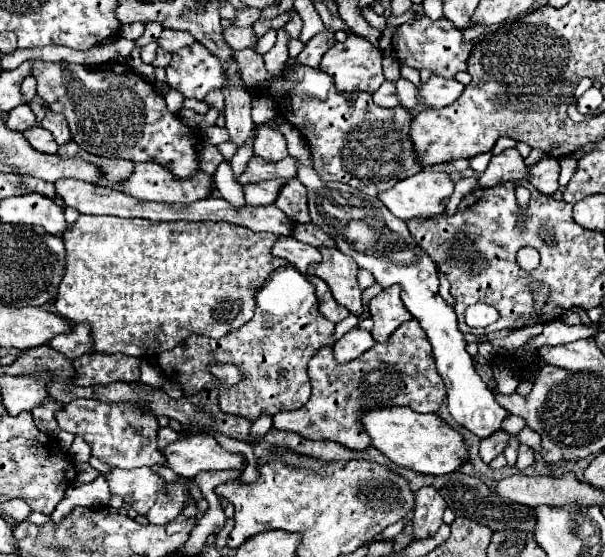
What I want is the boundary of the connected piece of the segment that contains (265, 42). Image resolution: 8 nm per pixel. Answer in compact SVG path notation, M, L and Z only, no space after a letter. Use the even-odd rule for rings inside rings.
M267 30L267 34L263 34L261 38L259 38L259 44L257 44L257 52L259 54L265 54L267 50L271 50L271 46L275 44L275 36L277 36L277 30Z

